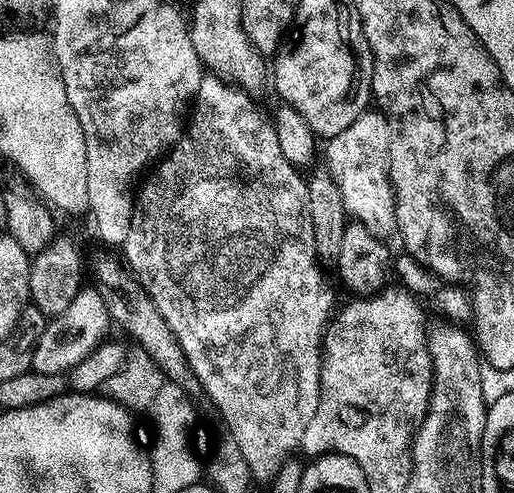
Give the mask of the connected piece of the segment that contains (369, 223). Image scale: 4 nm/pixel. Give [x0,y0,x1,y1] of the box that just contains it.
[322,112,397,240]

